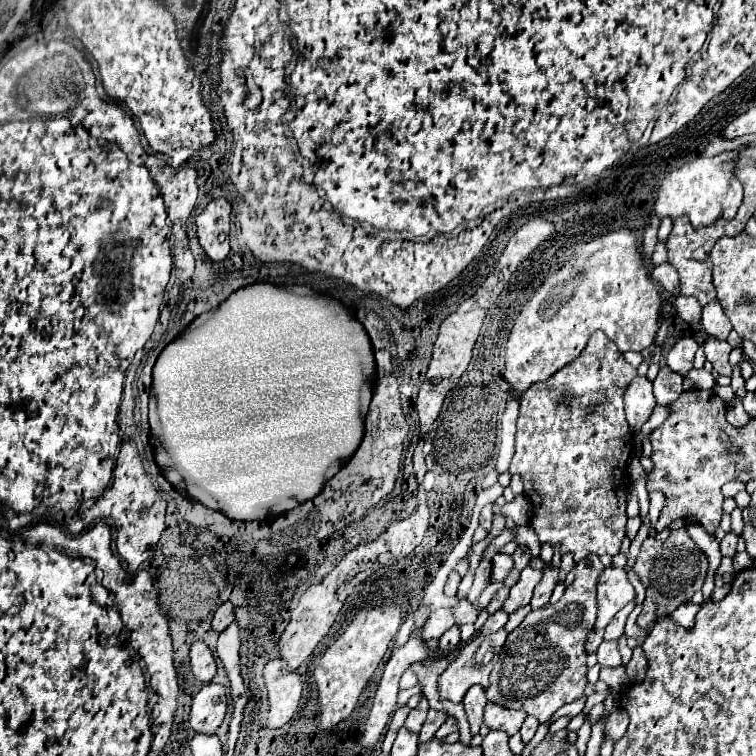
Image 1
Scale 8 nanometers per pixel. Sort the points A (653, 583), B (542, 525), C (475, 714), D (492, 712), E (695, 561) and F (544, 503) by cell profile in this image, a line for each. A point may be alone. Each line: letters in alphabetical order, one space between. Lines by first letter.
A E
B F
C
D

